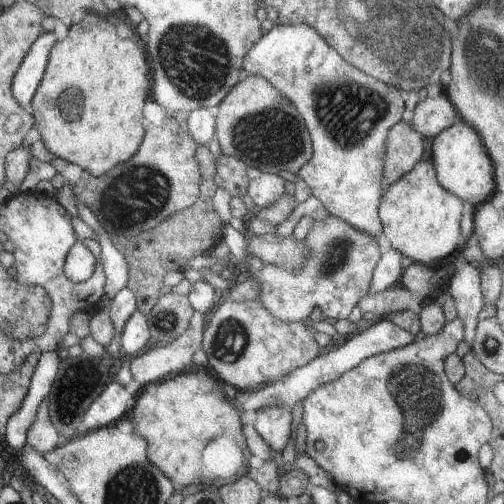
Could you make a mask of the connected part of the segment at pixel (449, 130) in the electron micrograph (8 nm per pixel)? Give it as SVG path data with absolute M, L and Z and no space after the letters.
M446 94L420 101L408 117L409 125L423 138L433 137L430 152L438 181L452 194L475 207L492 198L495 190L494 165L481 136L457 113Z

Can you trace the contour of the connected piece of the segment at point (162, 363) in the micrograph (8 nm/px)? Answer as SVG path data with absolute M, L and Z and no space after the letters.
M194 311L191 316L190 328L181 336L165 345L150 345L146 350L136 355L132 362L128 363L133 378L138 381L142 387L148 383L161 381L168 374L177 374L188 372L195 368L192 362L194 351L201 348L204 332L204 315L201 312Z

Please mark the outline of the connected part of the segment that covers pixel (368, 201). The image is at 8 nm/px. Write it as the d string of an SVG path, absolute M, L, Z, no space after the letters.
M306 23L274 24L270 32L248 52L243 70L247 75L267 78L282 96L286 96L294 106L300 106L300 116L306 122L306 128L312 130L312 142L316 142L316 158L304 164L298 175L310 186L312 194L325 206L330 215L351 224L356 230L378 238L383 233L379 206L385 188L383 170L390 137L388 130L394 128L402 120L402 114L405 114L400 92L350 66L346 60L340 58L340 54L314 26L308 26Z

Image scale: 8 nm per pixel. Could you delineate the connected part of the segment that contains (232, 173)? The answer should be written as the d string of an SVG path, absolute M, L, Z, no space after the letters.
M222 155L215 162L217 174L214 176L218 188L222 188L234 197L243 197L248 192L250 179L247 164L240 159Z

